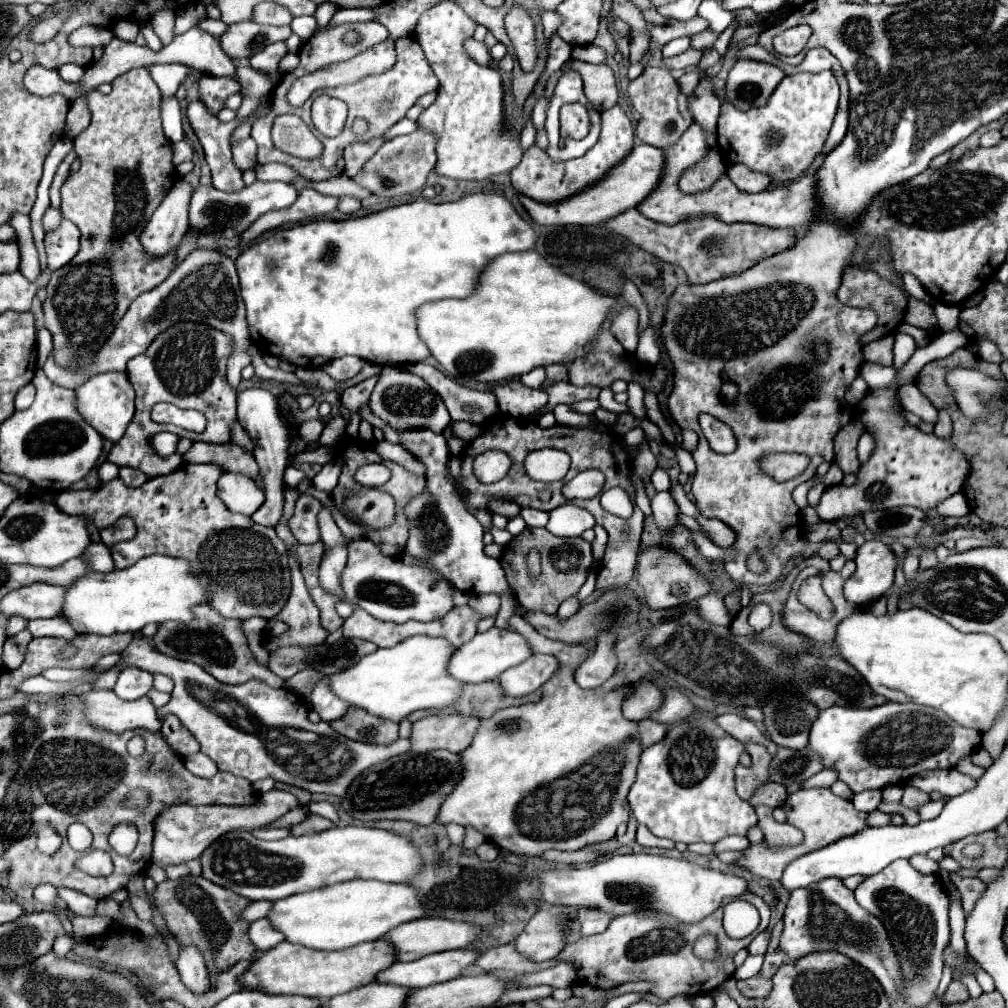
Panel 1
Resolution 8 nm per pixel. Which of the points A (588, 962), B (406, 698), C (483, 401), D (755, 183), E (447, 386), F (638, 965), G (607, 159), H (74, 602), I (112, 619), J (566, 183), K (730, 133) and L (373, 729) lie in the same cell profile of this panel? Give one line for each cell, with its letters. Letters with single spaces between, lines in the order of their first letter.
A F
B
C E
D
G J
H I
K
L

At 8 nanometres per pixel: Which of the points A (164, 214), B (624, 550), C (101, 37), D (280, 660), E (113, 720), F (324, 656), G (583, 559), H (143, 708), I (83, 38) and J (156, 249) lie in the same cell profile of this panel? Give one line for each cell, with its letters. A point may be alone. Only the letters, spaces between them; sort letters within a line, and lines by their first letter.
A J
B
C I
D F
E H
G

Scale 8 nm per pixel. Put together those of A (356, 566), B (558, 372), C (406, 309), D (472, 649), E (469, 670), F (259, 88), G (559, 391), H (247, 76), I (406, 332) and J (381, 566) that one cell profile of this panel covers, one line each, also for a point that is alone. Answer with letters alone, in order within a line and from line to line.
A J
B
C I
D E
F H
G

